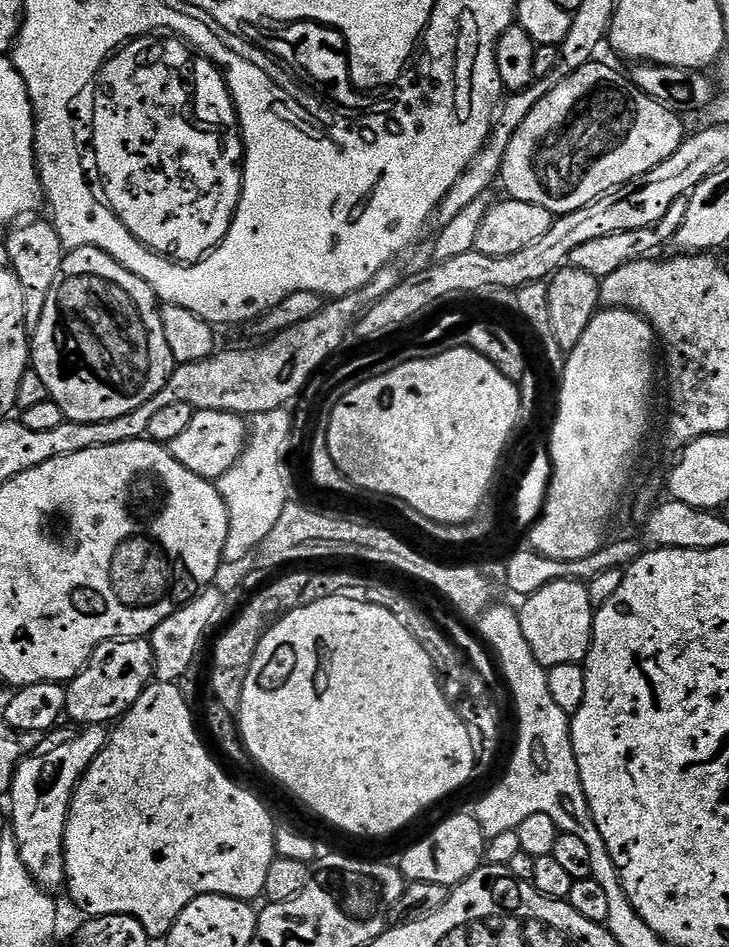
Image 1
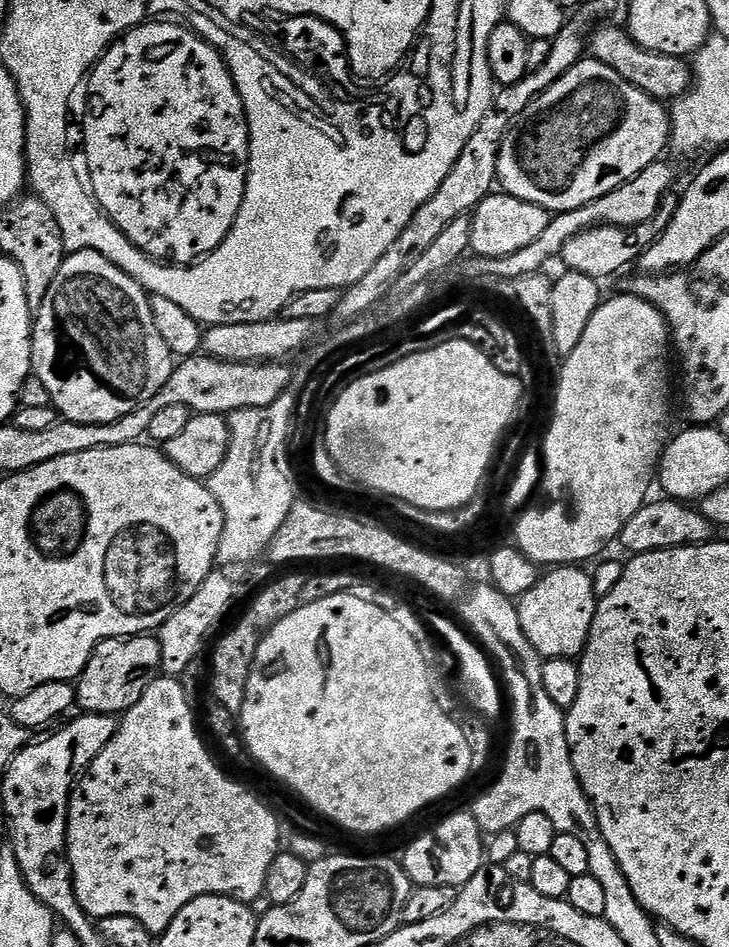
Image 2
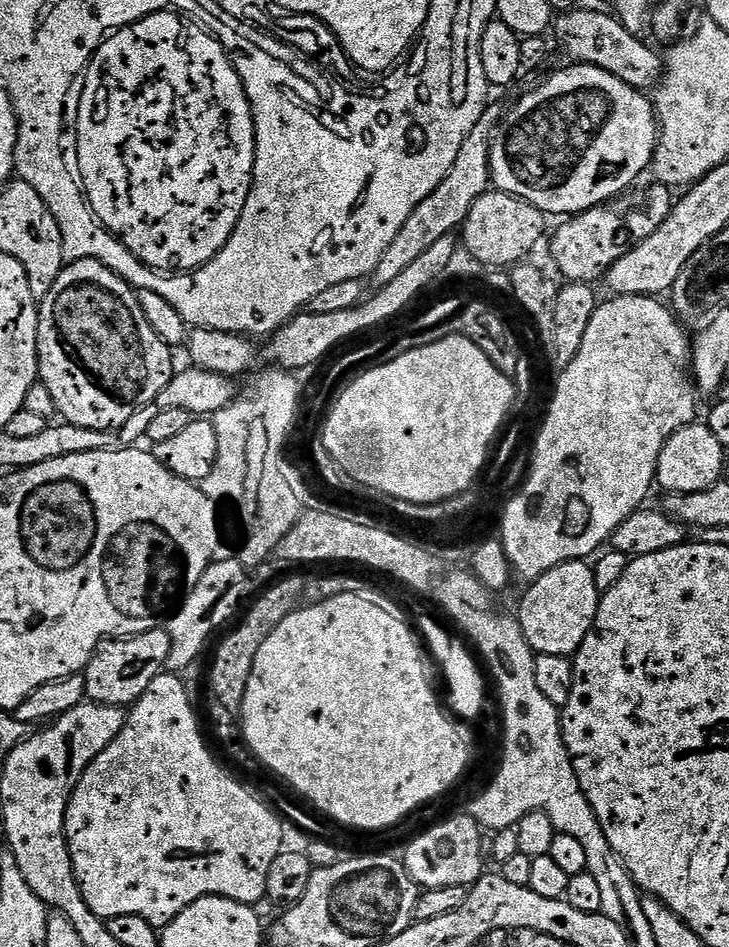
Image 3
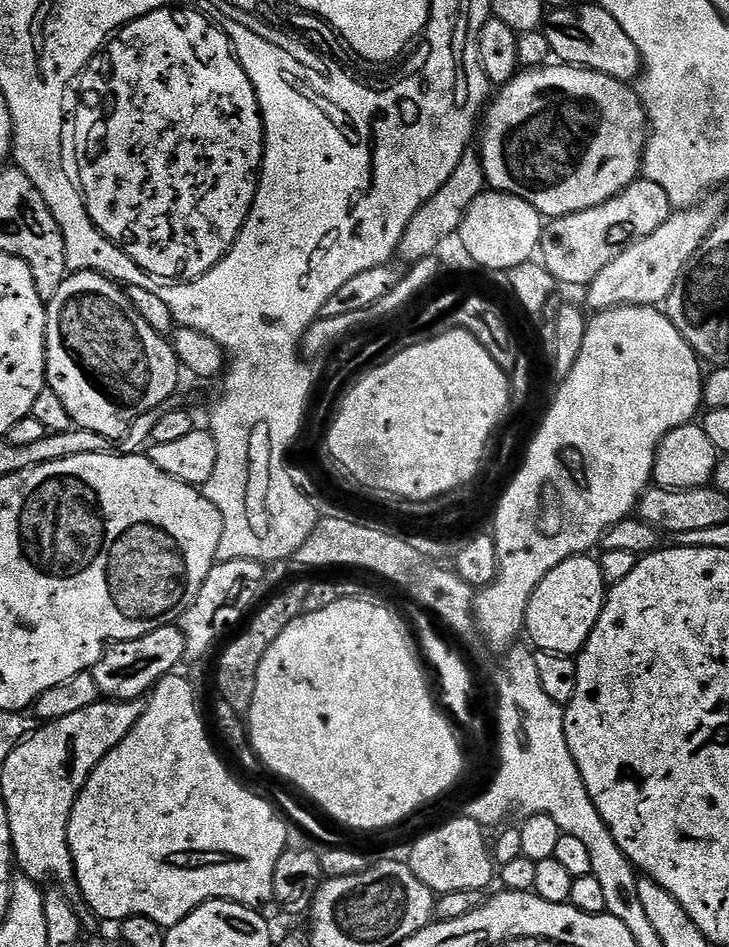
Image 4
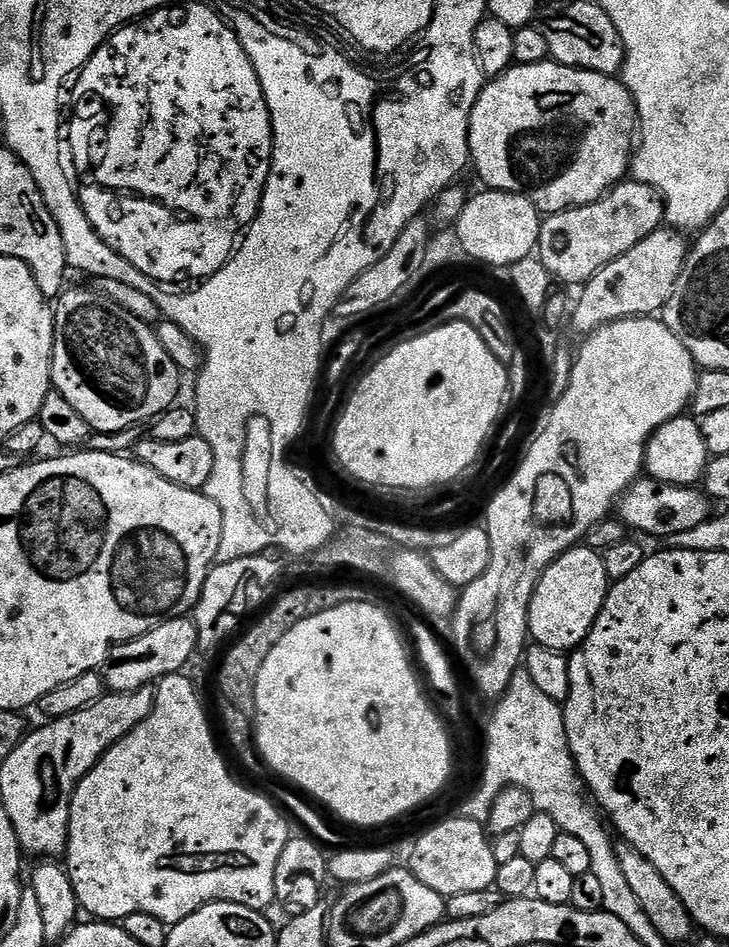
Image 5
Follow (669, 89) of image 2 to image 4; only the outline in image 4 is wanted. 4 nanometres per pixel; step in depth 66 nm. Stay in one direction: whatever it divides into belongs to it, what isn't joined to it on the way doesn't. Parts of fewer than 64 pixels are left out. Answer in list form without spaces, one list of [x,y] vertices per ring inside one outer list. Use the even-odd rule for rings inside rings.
[[[595,2],[581,3],[575,8],[557,8],[551,11],[544,23],[547,41],[550,42],[553,55],[561,63],[571,67],[589,68],[593,72],[600,72],[624,83],[633,83],[643,71],[643,60],[637,46],[631,41],[622,26],[615,21],[614,16],[602,10]]]

